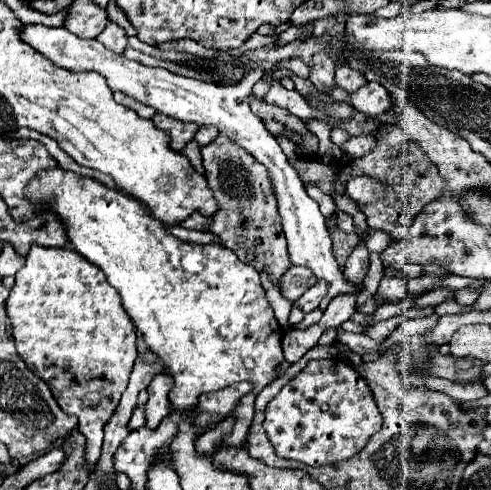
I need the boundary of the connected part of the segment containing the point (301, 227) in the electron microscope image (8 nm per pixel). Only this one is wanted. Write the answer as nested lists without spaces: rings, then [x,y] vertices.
[[[26,24],[22,30],[22,40],[30,44],[36,52],[44,54],[48,60],[54,64],[60,64],[66,70],[72,72],[86,72],[94,70],[106,78],[112,90],[120,90],[126,96],[138,100],[140,104],[152,106],[156,112],[172,116],[174,120],[182,122],[196,122],[202,126],[216,126],[222,134],[232,138],[236,144],[240,144],[244,150],[248,150],[258,162],[262,162],[268,168],[270,180],[276,190],[278,198],[278,210],[282,216],[284,224],[284,234],[288,240],[288,250],[290,250],[290,260],[292,264],[306,266],[314,272],[314,276],[322,278],[328,282],[328,292],[320,303],[320,308],[324,310],[330,304],[332,298],[340,294],[356,294],[358,290],[364,288],[364,284],[356,286],[350,280],[344,278],[334,254],[332,254],[332,240],[328,234],[328,228],[324,224],[324,216],[318,210],[318,204],[306,194],[296,170],[288,164],[288,158],[284,156],[280,144],[276,138],[264,128],[262,120],[250,112],[250,100],[248,94],[252,92],[252,86],[264,78],[264,68],[258,66],[246,78],[242,78],[240,84],[236,86],[222,86],[222,84],[206,84],[200,80],[184,78],[178,74],[172,74],[170,70],[164,68],[148,68],[142,66],[140,62],[128,60],[120,54],[110,52],[104,44],[98,40],[84,40],[68,32],[66,28],[48,28],[42,24]]]

